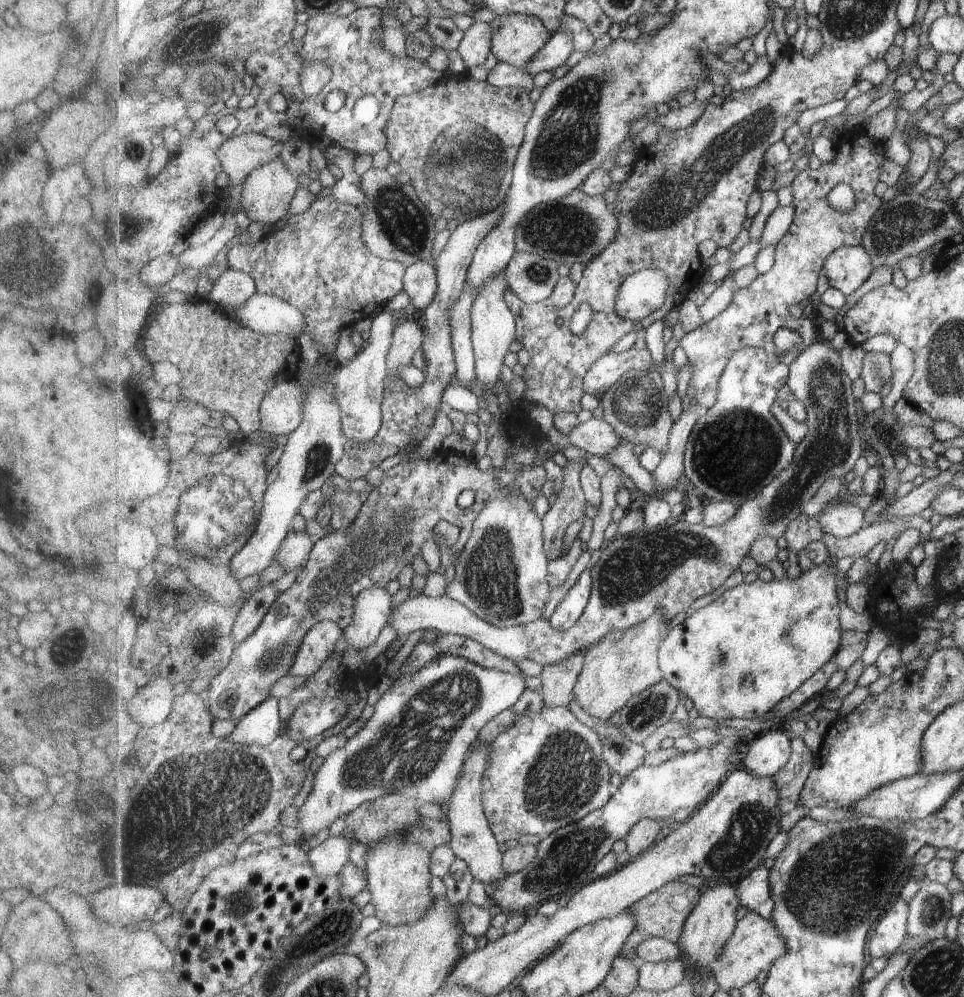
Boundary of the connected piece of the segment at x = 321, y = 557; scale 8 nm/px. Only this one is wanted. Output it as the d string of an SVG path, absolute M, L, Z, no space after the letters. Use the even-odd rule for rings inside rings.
M441 452L435 460L433 459L414 459L413 461L402 461L398 465L395 465L392 469L383 474L383 479L378 487L374 489L365 497L360 515L356 518L356 521L352 525L340 528L339 530L329 530L322 539L316 539L314 549L311 551L309 560L303 566L301 572L297 575L294 583L281 595L278 596L278 599L273 603L273 606L269 609L269 612L265 615L262 625L249 637L247 640L244 640L239 644L235 650L233 650L233 656L231 656L231 662L229 666L222 673L219 673L217 677L210 680L209 688L207 689L205 696L209 702L211 714L219 720L243 720L249 712L254 708L257 708L260 704L263 704L263 701L266 701L269 697L272 696L272 688L275 686L275 683L278 680L285 678L290 674L291 667L295 664L295 657L298 655L300 646L302 645L303 639L306 637L306 634L321 621L332 620L333 622L339 623L342 629L346 629L354 621L354 606L356 603L356 598L365 590L370 589L371 587L380 586L386 580L398 580L399 574L402 573L402 570L406 568L407 565L413 565L414 560L421 554L421 546L425 540L429 540L429 537L432 537L434 534L434 528L437 526L438 522L447 521L455 526L458 526L462 532L463 536L467 535L467 540L471 538L475 521L477 517L481 514L481 511L487 506L492 500L498 499L499 497L504 497L507 493L518 493L523 495L526 499L537 500L537 496L541 495L541 488L543 484L547 482L548 474L545 468L522 468L519 471L511 472L511 470L505 469L494 469L489 468L486 470L479 470L479 468L465 466L463 464L464 458L457 458L455 456L447 456ZM465 490L472 490L475 494L474 503L467 508L461 508L457 498L461 492Z

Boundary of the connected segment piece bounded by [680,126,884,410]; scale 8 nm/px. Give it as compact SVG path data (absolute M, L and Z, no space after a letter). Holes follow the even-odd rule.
M858 126L847 134L863 134L856 140L843 140L837 143L837 155L826 158L825 163L817 170L801 171L792 184L793 206L796 215L789 232L776 244L776 261L770 271L762 271L759 278L744 289L735 293L733 304L701 328L685 334L681 346L687 354L689 363L694 367L691 387L695 390L695 402L703 410L709 410L718 401L720 378L727 364L735 353L747 347L765 349L772 357L779 354L775 342L776 332L780 328L790 328L803 337L803 342L794 346L785 360L790 365L798 354L809 348L817 340L815 324L808 318L791 316L789 308L810 300L817 292L824 262L830 254L841 247L852 247L862 244L862 240L873 216L883 204L875 196L875 186L879 184L884 160L884 142L876 141L867 134L863 126ZM838 184L848 184L856 194L856 205L853 210L837 210L828 199L829 193Z

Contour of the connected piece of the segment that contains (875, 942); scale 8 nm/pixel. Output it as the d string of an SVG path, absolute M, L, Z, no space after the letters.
M899 897L884 918L875 924L873 934L868 936L869 957L894 957L909 937L909 918L910 905Z

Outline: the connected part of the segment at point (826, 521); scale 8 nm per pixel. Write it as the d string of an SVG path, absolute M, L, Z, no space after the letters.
M841 503L828 511L823 510L817 517L824 532L836 537L850 537L868 525L865 513L859 505Z

